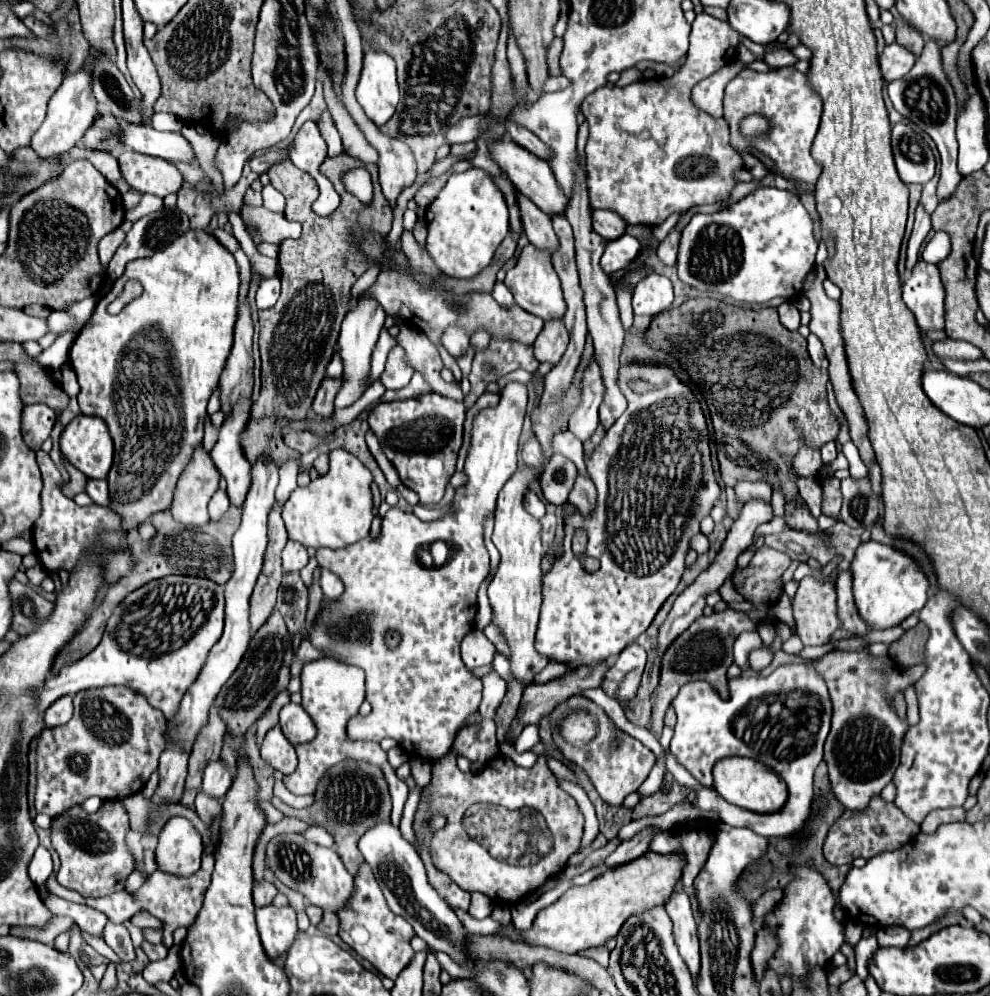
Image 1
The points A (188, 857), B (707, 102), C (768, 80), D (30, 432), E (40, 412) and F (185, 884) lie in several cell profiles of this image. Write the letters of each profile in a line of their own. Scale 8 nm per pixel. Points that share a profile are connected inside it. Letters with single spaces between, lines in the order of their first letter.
A
B
C
D E
F

